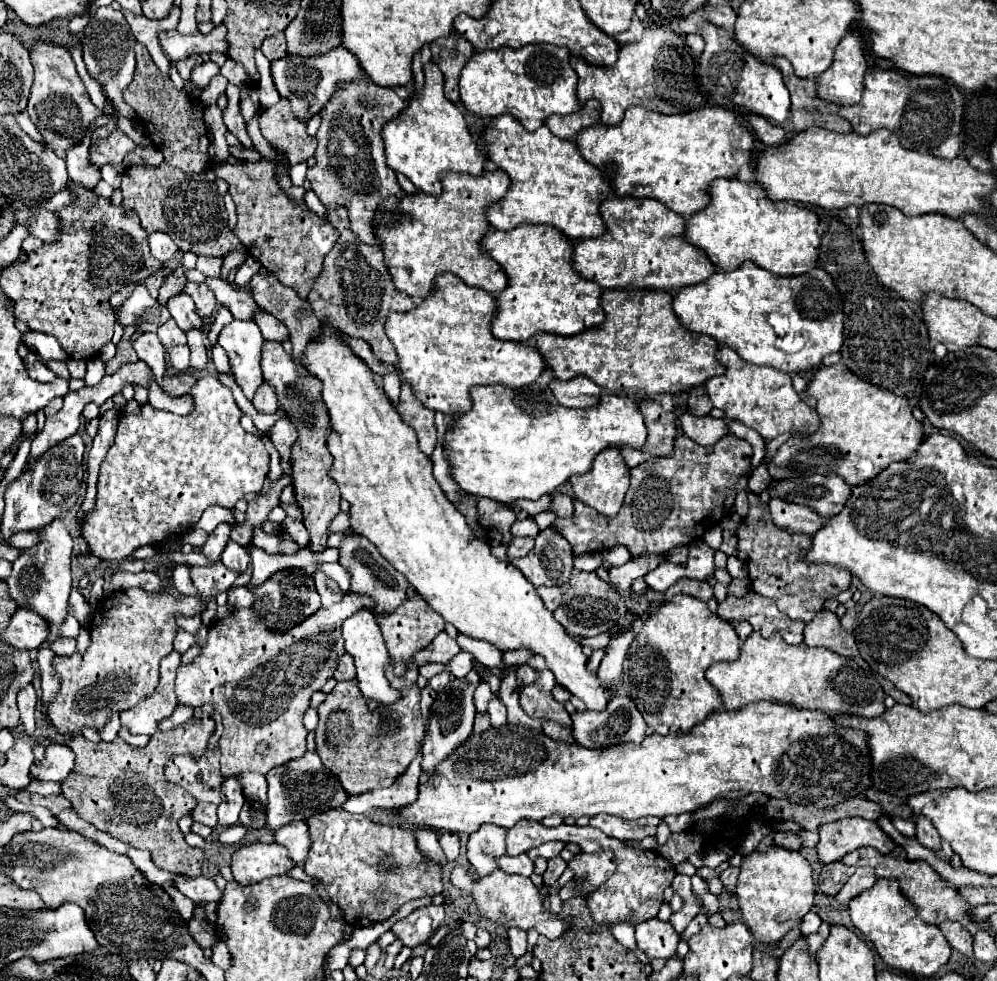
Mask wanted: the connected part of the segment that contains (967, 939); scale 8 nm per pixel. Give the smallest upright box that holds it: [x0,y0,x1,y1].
[938,922,972,956]

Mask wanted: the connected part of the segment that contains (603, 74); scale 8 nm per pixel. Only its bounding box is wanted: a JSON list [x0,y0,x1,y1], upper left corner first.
[572,26,702,126]

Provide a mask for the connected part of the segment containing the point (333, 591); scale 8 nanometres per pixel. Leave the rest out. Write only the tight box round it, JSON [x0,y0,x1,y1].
[312,572,344,606]

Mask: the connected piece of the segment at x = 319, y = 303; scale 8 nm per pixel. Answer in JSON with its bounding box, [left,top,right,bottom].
[308,208,416,364]

